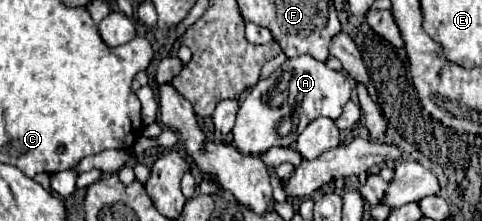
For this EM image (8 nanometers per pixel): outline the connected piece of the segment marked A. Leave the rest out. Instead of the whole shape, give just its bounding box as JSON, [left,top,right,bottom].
[232,55,352,155]

